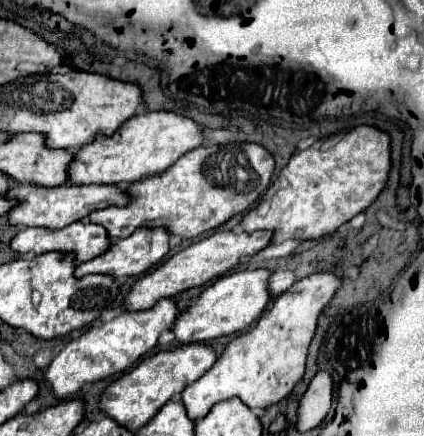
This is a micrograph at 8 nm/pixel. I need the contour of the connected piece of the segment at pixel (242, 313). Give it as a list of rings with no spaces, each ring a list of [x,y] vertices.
[[[238,270],[228,276],[218,278],[214,284],[210,284],[204,294],[200,294],[196,300],[192,300],[176,318],[172,332],[178,342],[182,344],[196,344],[196,342],[208,342],[218,336],[234,334],[244,328],[248,328],[254,320],[260,318],[266,304],[270,302],[268,296],[268,270]]]

